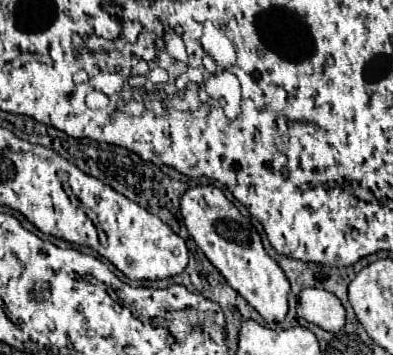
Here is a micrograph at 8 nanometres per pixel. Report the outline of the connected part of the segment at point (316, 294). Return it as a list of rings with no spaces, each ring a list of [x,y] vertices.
[[[302,289],[298,297],[298,315],[324,331],[340,331],[346,323],[346,311],[340,299],[326,289]]]

